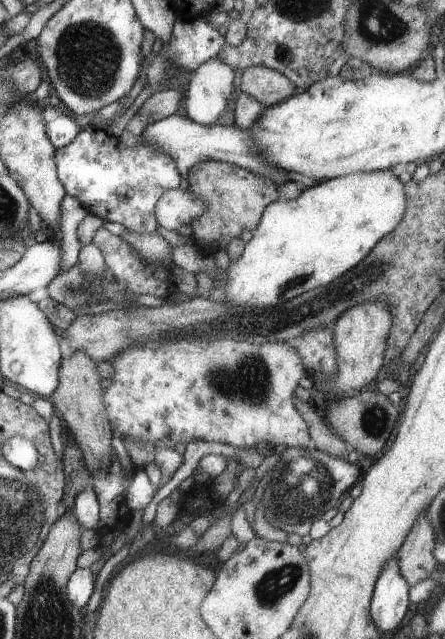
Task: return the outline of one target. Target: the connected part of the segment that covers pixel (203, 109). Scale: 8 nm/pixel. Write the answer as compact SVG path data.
M214 56L195 66L190 74L184 112L188 119L208 126L226 108L232 90L233 68Z

